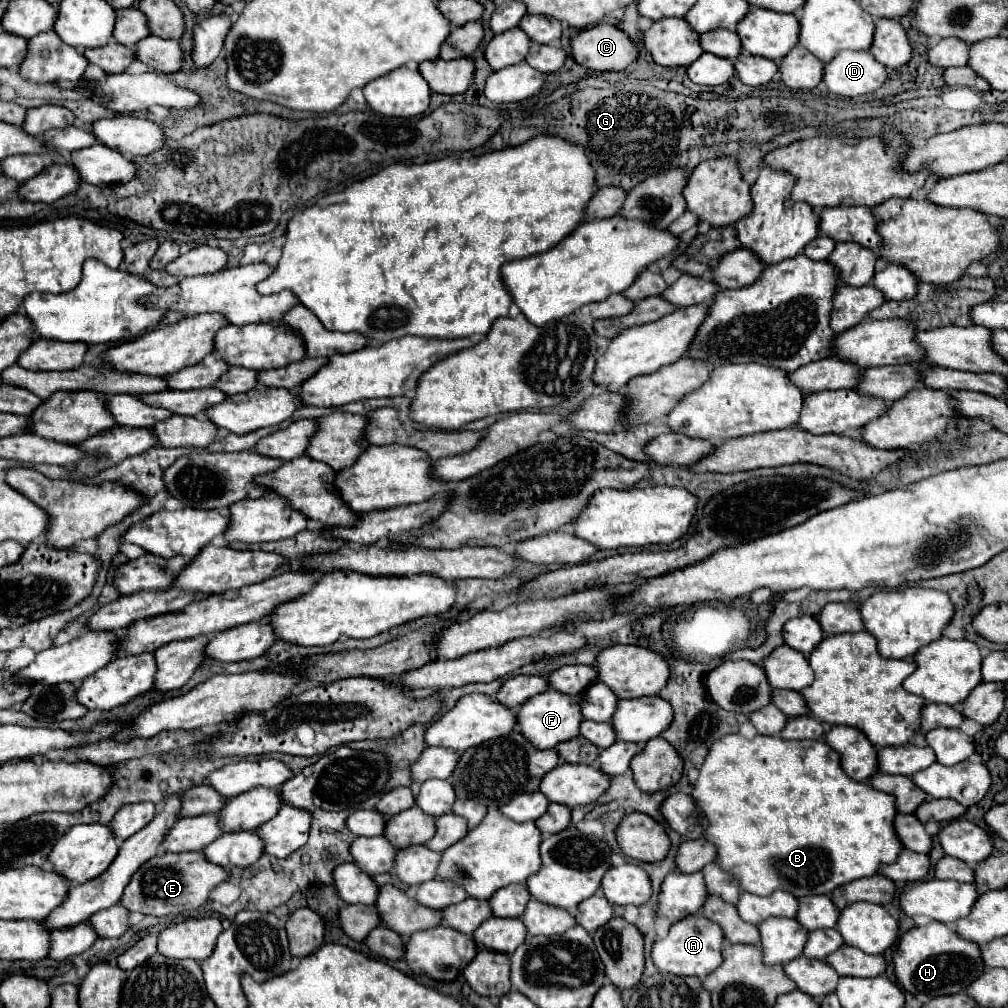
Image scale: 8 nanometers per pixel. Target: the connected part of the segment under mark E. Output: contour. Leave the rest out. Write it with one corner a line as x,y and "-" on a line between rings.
200,851
162,853
148,859
148,863
144,863
144,867
140,867
136,875
132,875
128,887
124,889
120,905
124,905
128,911
140,911
144,915
178,915
182,911
192,911
204,905
208,901
210,889
226,879
228,871
206,861
206,857

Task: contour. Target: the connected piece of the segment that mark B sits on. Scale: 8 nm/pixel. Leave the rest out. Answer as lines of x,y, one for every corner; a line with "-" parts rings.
724,735
724,739
718,739
712,743
702,767
700,767
700,777
696,783
692,783
692,799
696,803
696,809
700,811
700,819
708,821
708,827
704,829
704,839
710,841
718,853
716,853
716,863
720,865
722,871
728,871
734,875
744,891
756,893
756,895
768,895
776,889
788,891
792,895
804,897
804,895
830,895
836,887
860,879
860,877
870,877
878,873
878,867
882,863
892,863
896,861
902,845
894,833
894,797
882,791
872,789
866,783
852,781
840,767
840,755
830,749
824,741
784,741
780,737
764,737
756,735
754,739
746,739
742,735

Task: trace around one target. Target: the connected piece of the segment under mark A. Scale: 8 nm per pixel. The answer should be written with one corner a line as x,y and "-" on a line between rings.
700,913
688,915
680,919
678,923
674,923
664,939
658,939
652,945
652,961
660,973
672,973
680,977
692,975
692,977
704,979
722,963
722,955
720,955
722,941
724,941
722,929
716,923
702,917

